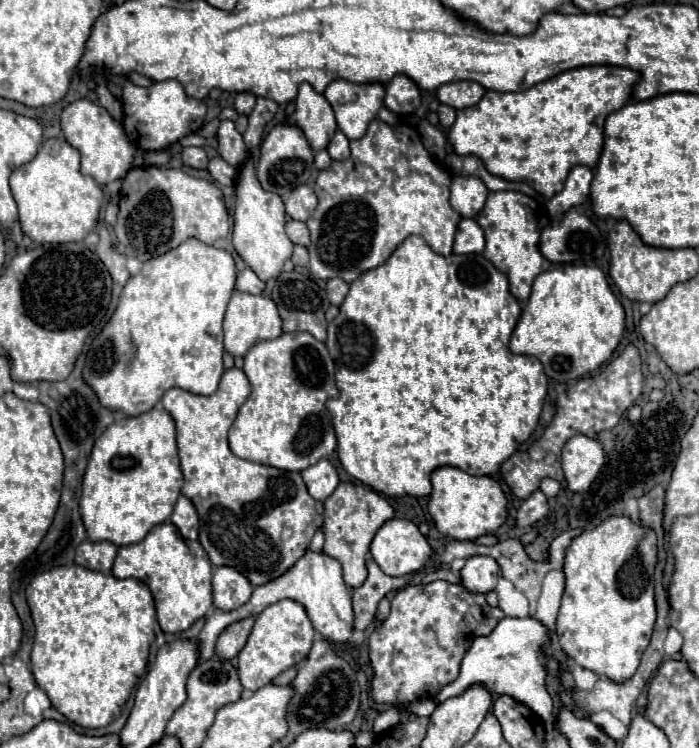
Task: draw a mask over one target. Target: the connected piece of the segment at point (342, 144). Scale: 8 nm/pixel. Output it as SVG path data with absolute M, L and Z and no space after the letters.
M337 131L335 137L333 137L333 141L329 143L327 151L329 151L331 159L335 159L335 161L347 159L349 157L349 139L341 131Z

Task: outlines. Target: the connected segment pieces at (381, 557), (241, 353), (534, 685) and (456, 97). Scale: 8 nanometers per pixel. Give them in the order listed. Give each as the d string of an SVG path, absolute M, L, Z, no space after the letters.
M407 519L387 521L371 543L371 557L383 573L403 577L419 571L431 557L429 541Z
M233 293L223 321L225 331L225 351L233 357L245 357L245 353L259 341L275 339L281 331L281 317L277 313L277 307L273 305L273 299L263 295L251 295L251 293Z
M503 617L489 635L481 635L481 637L473 639L469 651L463 655L457 679L447 683L433 697L433 701L441 703L441 701L461 693L461 689L467 689L469 685L473 685L473 681L485 681L485 685L489 685L489 689L493 689L493 693L509 695L515 701L527 705L543 721L551 721L553 703L545 689L545 647L547 647L547 643L549 643L549 633L537 619Z
M475 81L445 83L437 89L439 101L453 109L467 109L467 107L477 105L477 101L481 101L483 93L485 93L485 89Z

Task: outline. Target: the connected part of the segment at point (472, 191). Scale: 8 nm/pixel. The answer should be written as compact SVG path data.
M453 177L451 205L461 217L477 217L483 209L489 189L479 177Z

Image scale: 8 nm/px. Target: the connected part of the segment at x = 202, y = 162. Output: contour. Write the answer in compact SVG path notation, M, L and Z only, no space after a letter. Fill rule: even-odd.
M187 147L181 151L183 155L183 163L187 167L193 167L193 169L207 169L207 153L201 149L201 147Z

